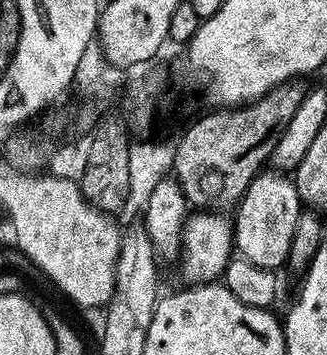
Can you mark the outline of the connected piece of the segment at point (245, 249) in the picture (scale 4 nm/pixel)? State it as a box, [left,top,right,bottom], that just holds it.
[233,168,301,271]

